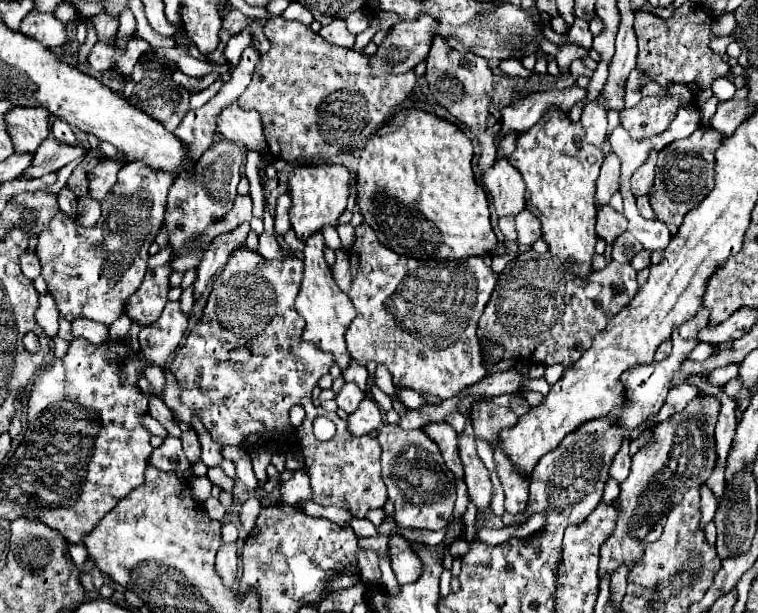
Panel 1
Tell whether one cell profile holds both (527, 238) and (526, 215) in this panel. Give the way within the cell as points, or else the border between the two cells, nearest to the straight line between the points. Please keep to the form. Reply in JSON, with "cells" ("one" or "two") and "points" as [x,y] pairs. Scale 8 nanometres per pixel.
{"cells":"one","points":[[526,227]]}

